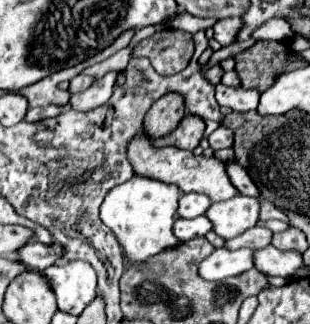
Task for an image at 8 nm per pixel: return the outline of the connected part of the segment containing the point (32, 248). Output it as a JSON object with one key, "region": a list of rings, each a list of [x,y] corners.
{"region":[[[28,242],[26,246],[22,246],[18,250],[18,260],[22,264],[26,264],[32,270],[44,270],[48,266],[52,266],[58,258],[62,258],[62,246],[54,246],[54,244],[42,244],[42,242]]]}

